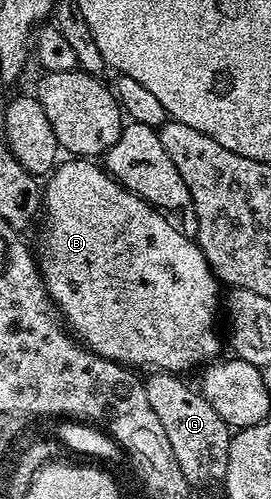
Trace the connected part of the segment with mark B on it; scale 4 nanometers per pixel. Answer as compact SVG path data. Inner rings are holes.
M67 157L62 160L56 166L55 170L51 172L50 175L46 176L45 179L45 190L42 192L42 219L43 221L43 232L39 235L39 251L37 247L37 264L39 266L39 273L43 276L43 284L47 287L47 292L49 293L49 297L52 301L55 302L56 308L61 316L62 322L65 324L68 332L82 346L86 347L87 350L92 351L94 355L100 355L102 359L108 359L109 361L113 361L114 363L121 363L124 367L128 369L140 369L139 367L151 367L147 369L158 369L160 371L167 371L170 373L184 373L183 371L187 371L190 367L198 368L200 365L206 364L208 361L214 360L216 356L220 354L219 351L219 335L215 332L215 310L220 310L221 307L221 295L219 299L219 290L221 290L221 284L218 279L215 278L215 275L211 271L211 266L205 261L205 257L203 256L203 251L200 249L198 242L190 235L183 235L177 230L170 219L167 216L163 215L156 209L153 205L149 205L146 201L144 201L141 197L137 197L130 191L129 189L125 189L122 185L117 182L114 177L107 174L106 170L102 166L99 167L98 162L92 161L87 157Z

